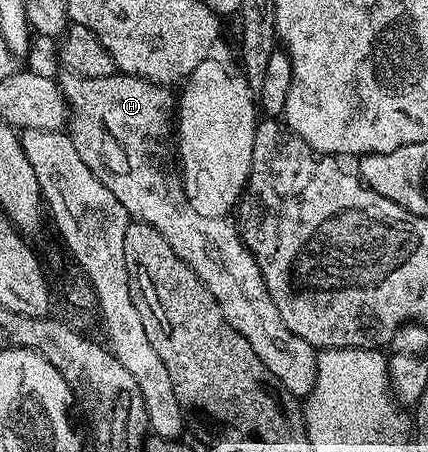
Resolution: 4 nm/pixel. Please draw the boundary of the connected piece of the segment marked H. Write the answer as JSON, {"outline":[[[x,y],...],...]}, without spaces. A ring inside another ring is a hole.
{"outline":[[[68,70],[62,73],[59,83],[70,114],[67,131],[73,137],[75,150],[79,150],[79,158],[101,177],[103,186],[119,198],[134,221],[155,226],[167,238],[167,246],[195,270],[215,302],[219,302],[223,318],[251,342],[251,350],[259,354],[259,362],[271,370],[281,387],[298,398],[308,397],[315,386],[318,349],[303,342],[283,322],[283,314],[279,314],[279,306],[275,306],[263,282],[259,262],[246,250],[236,223],[200,216],[186,199],[175,163],[175,100],[169,97],[170,89],[152,84],[144,76],[85,77]]]}

